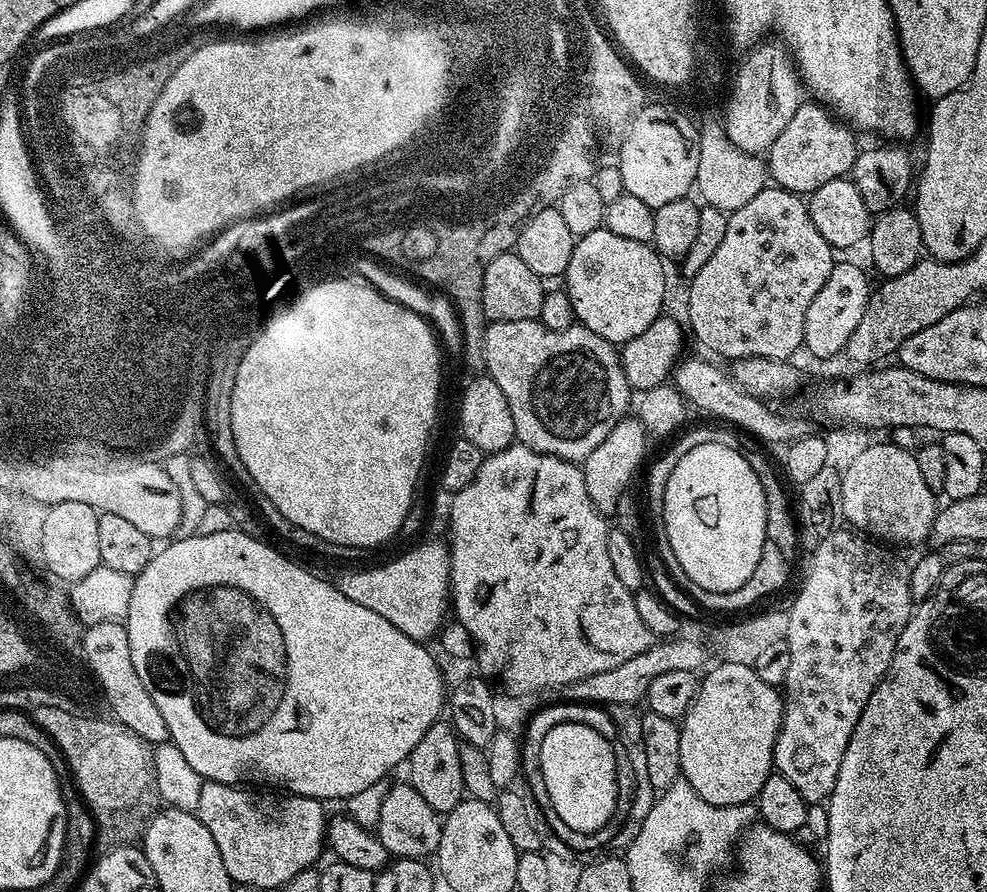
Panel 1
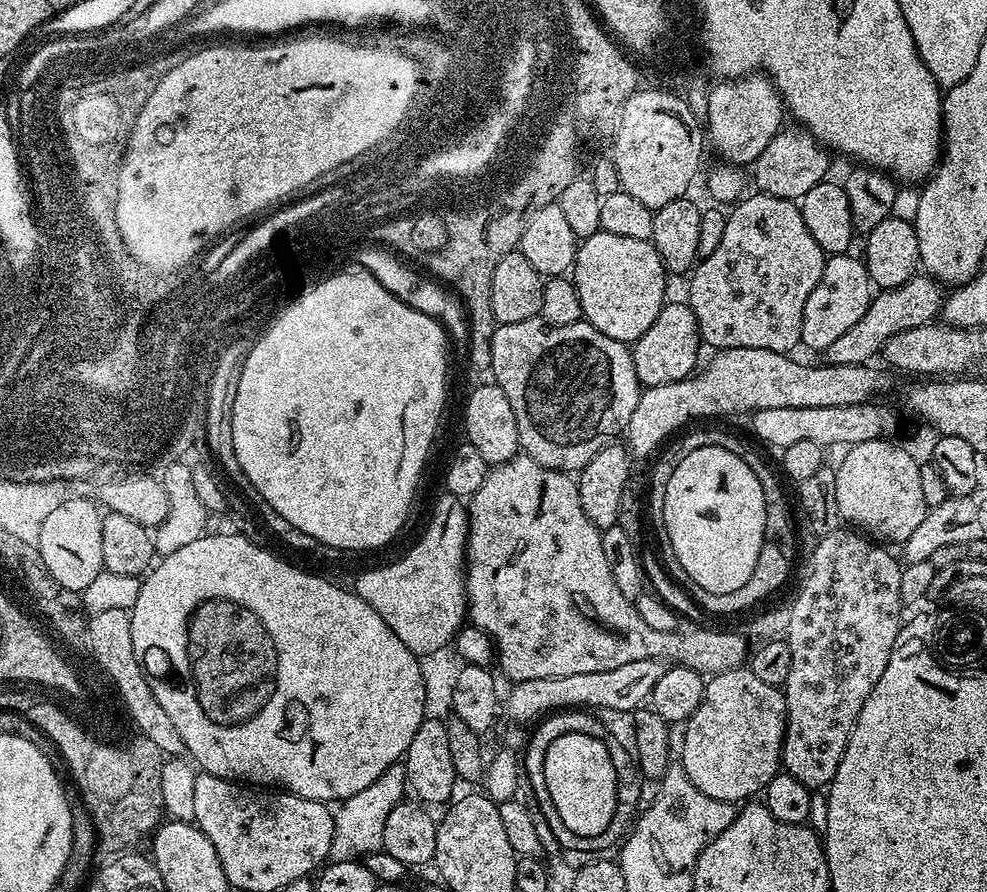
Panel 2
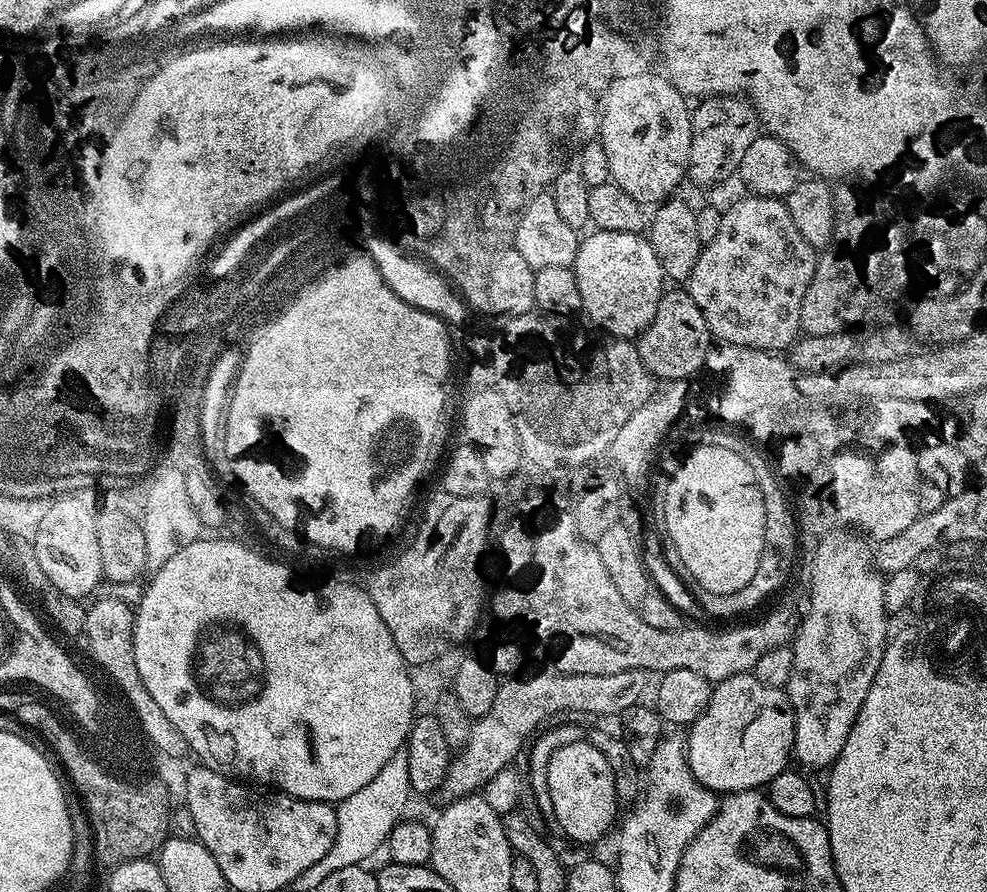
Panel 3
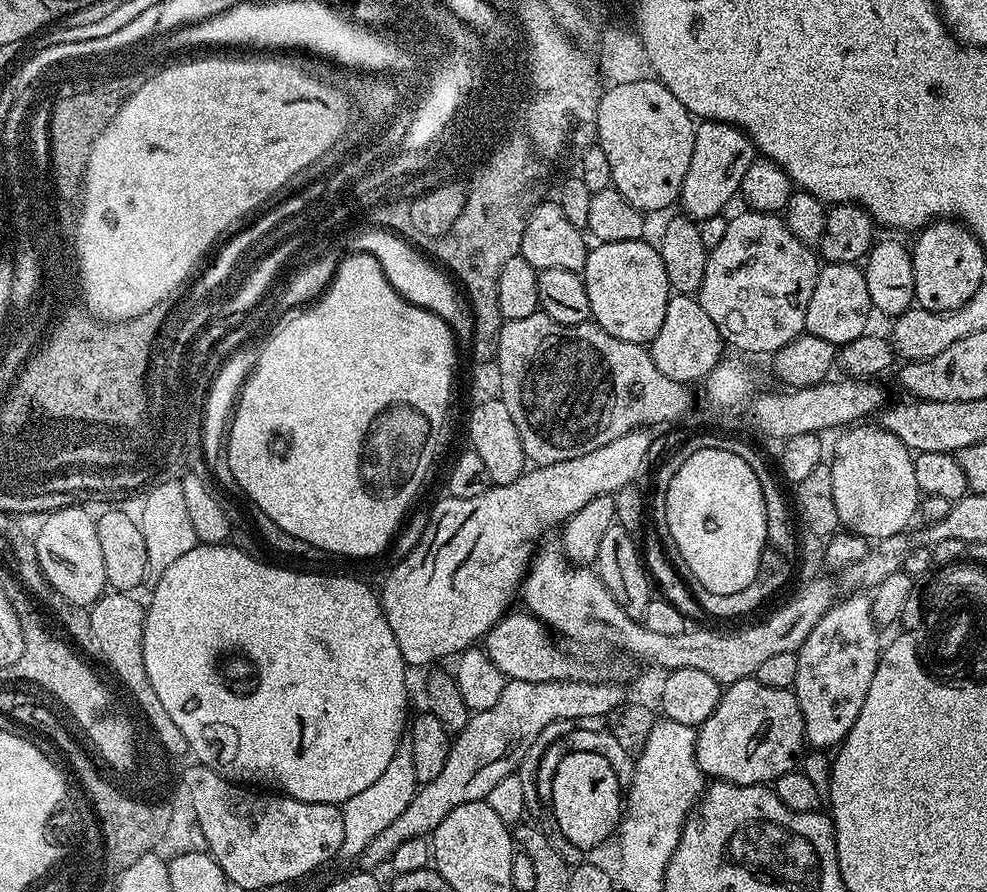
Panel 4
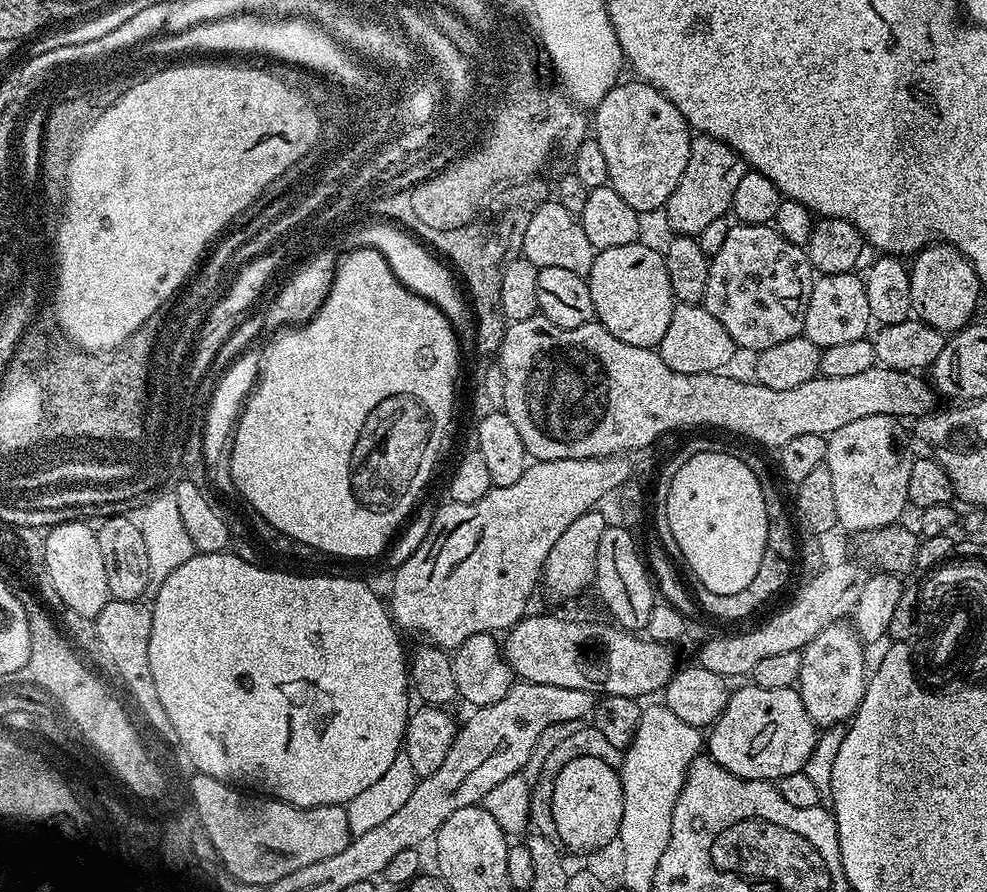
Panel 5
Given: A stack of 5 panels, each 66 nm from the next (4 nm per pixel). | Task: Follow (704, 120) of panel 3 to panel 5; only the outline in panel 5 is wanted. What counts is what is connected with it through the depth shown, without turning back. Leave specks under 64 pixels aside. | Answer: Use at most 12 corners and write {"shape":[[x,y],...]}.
{"shape":[[703,134],[662,209],[678,236],[731,209],[745,171],[731,146]]}

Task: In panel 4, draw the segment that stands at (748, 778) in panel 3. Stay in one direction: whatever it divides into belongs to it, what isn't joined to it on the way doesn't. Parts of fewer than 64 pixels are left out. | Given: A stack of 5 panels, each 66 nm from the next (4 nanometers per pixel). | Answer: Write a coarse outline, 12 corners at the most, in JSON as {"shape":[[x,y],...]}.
{"shape":[[727,685],[696,733],[713,781],[771,785],[797,767],[792,688]]}

